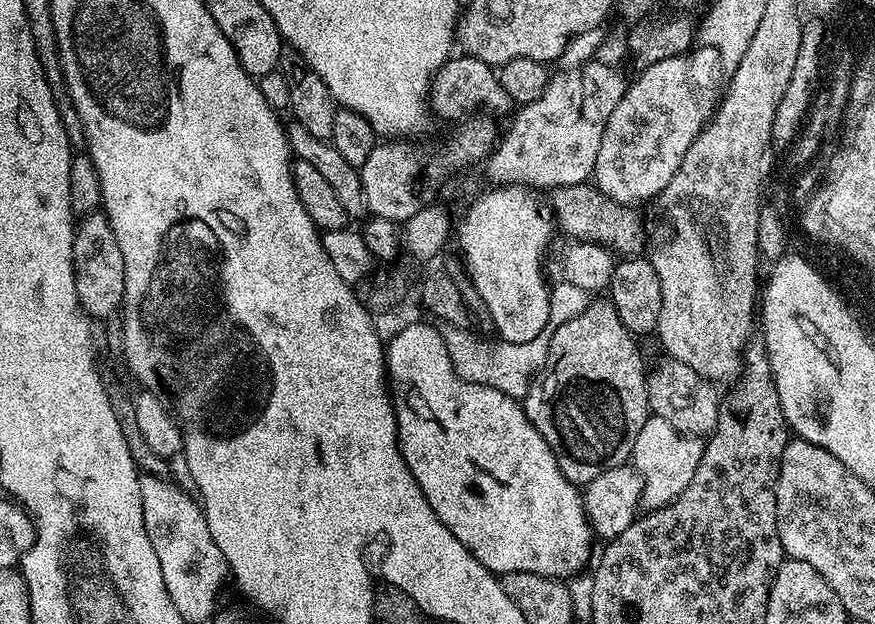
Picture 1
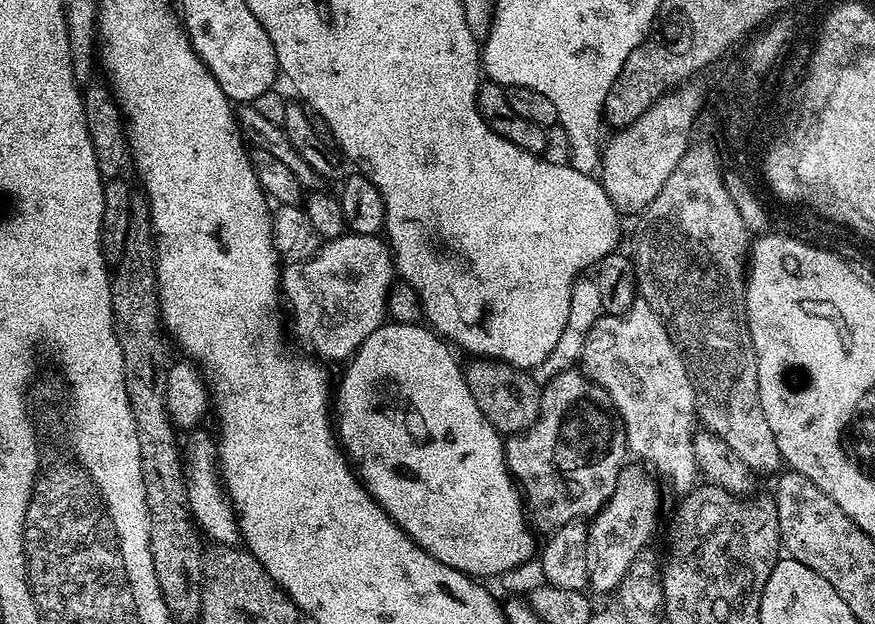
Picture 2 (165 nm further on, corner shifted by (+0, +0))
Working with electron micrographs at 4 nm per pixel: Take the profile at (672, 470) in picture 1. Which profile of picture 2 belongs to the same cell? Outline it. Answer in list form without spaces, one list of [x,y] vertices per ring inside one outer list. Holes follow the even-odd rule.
[[[627,465],[620,472],[614,494],[587,527],[588,582],[591,591],[600,594],[610,594],[619,588],[630,566],[639,559],[638,554],[649,542],[658,522],[660,492],[657,481],[641,465],[633,465]]]

